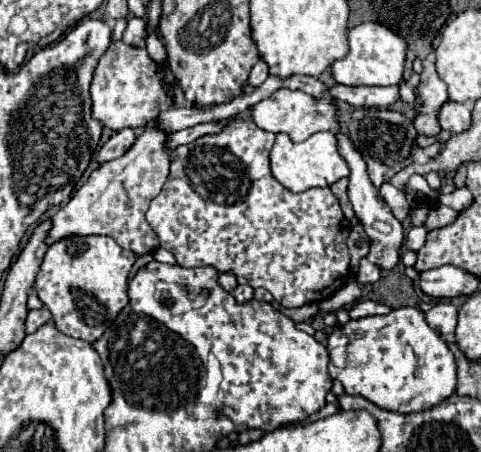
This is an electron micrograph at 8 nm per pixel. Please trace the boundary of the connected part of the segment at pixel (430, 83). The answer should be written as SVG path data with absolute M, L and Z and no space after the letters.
M433 57L423 59L423 71L421 71L421 83L417 87L417 97L421 101L417 107L417 115L413 119L417 133L425 137L439 135L441 131L439 111L441 111L441 105L447 103L447 85L439 79Z

